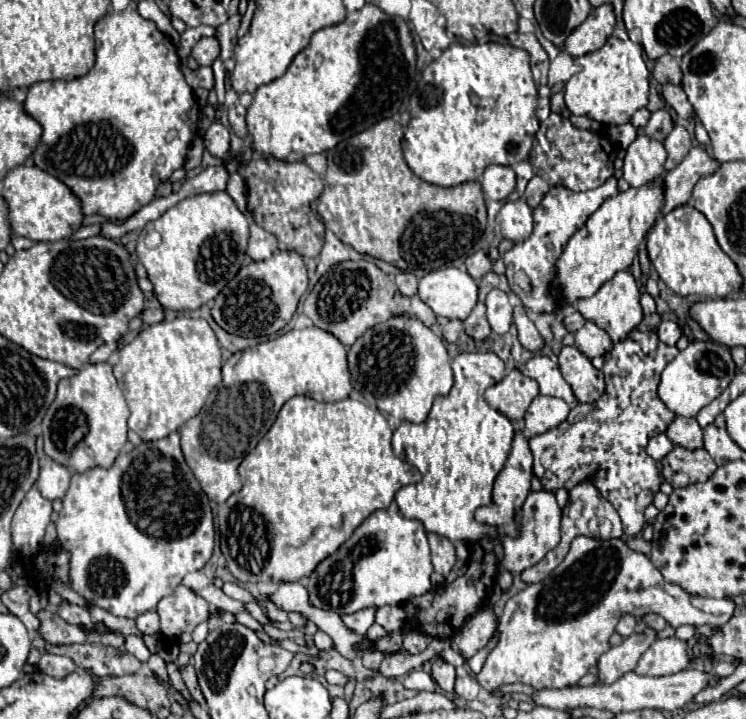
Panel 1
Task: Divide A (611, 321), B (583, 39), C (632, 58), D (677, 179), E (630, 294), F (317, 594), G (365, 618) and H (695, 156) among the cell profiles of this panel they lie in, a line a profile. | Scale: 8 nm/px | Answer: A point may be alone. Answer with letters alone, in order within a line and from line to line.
A E
B
C
D H
F
G

